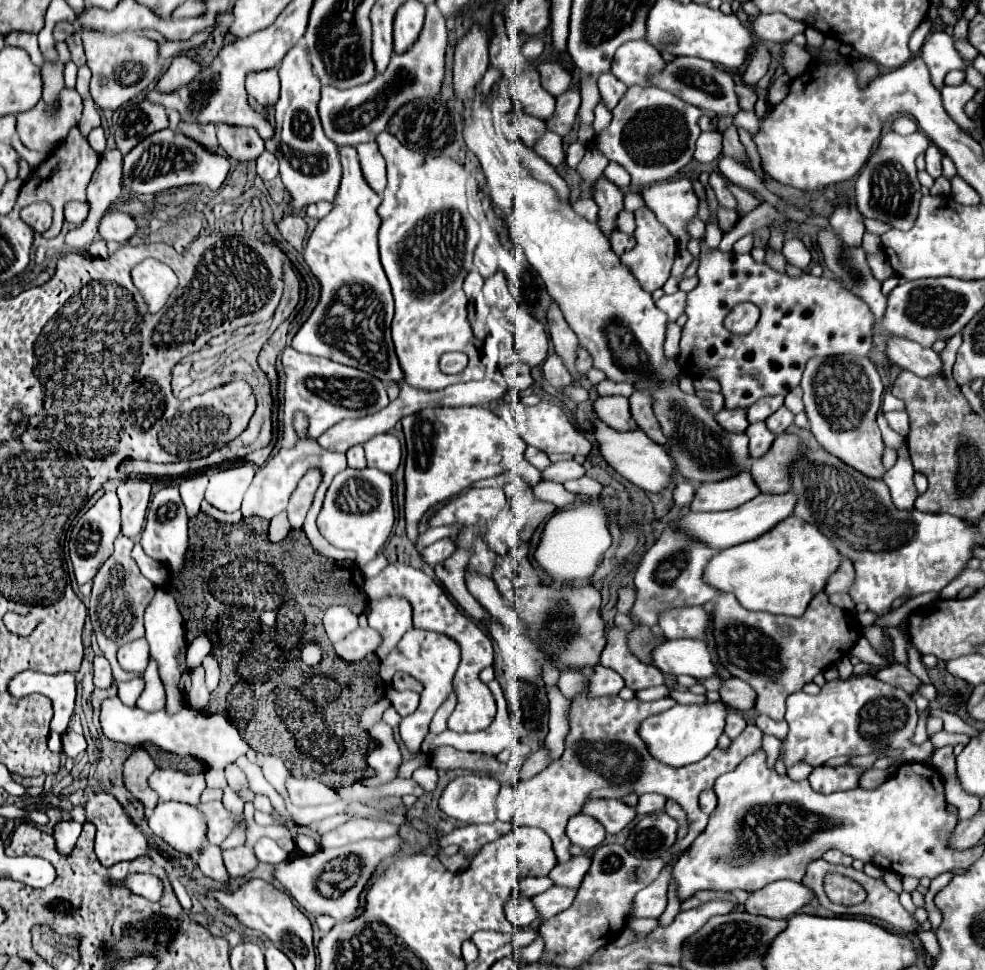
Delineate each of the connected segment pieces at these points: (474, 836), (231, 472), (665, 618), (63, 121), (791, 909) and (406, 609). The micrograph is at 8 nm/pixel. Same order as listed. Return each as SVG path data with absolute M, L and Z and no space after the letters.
M494 821L490 825L466 825L466 827L458 827L448 835L442 835L438 839L440 847L446 845L458 845L458 851L462 855L468 855L470 861L474 859L474 853L480 851L482 845L486 845L492 839L498 839L502 833L508 833L512 829L510 823L502 823L502 821Z
M250 461L232 467L214 467L210 471L206 499L226 513L240 509L242 497L254 479L254 467L256 465Z
M674 607L660 613L658 625L666 639L706 639L706 623L710 615L702 607Z
M64 89L60 93L60 111L52 113L44 103L38 103L30 111L20 113L18 135L28 149L50 151L54 143L62 143L72 127L80 123L82 99L76 89Z
M774 881L756 893L750 893L746 911L772 919L788 919L814 899L814 891L796 881Z
M398 595L378 599L376 603L370 603L368 625L376 629L382 637L376 653L380 659L384 659L402 639L402 635L412 627L412 607L406 599L400 599Z

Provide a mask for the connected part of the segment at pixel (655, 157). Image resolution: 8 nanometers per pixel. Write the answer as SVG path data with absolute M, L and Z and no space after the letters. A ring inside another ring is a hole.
M630 87L620 103L612 109L612 121L606 129L600 131L594 139L594 147L604 153L608 161L616 161L622 165L630 177L634 187L646 187L652 183L660 183L666 179L672 179L680 173L682 167L686 167L694 155L694 143L700 135L698 119L702 117L702 111L698 107L692 107L684 103L682 99L676 99L676 95L656 89L656 87Z

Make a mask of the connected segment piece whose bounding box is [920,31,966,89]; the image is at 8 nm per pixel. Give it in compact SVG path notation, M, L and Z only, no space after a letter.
M934 31L926 39L920 57L928 65L936 89L944 87L944 77L948 71L952 71L952 69L964 71L964 67L966 67L966 61L954 49L954 37L944 31Z

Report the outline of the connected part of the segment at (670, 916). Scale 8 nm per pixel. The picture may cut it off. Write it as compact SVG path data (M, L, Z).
M671 873L671 880L668 887L668 904L664 913L659 917L659 925L668 926L680 912L680 901L678 899L677 885Z

